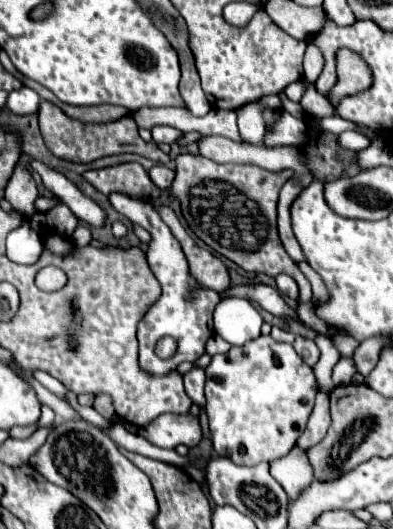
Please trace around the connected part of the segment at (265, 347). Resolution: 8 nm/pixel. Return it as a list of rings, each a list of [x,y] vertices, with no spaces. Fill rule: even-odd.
[[[269,335],[257,337],[243,347],[231,347],[225,355],[215,355],[205,369],[205,375],[205,411],[217,455],[229,457],[237,465],[257,465],[261,461],[271,463],[289,453],[297,437],[305,431],[317,393],[317,379],[313,375],[313,369],[301,361],[291,345],[277,343]]]

